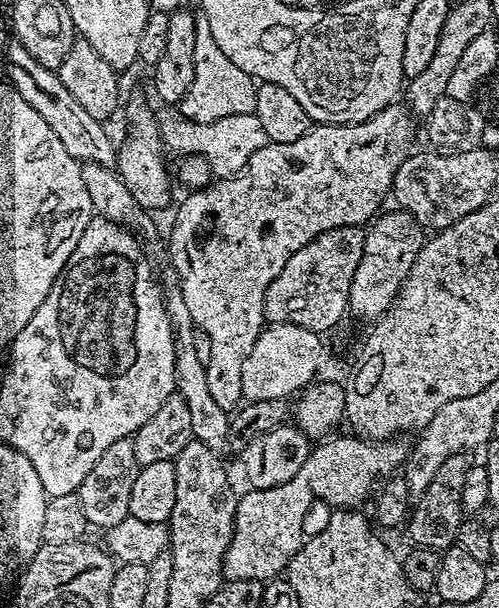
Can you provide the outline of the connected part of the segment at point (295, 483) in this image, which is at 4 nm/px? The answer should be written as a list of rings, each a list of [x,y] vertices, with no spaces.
[[[346,433],[343,439],[334,439],[335,437],[327,438],[325,441],[319,442],[317,446],[311,450],[308,461],[304,461],[304,465],[300,465],[299,471],[296,472],[296,477],[292,477],[289,481],[284,481],[284,485],[276,485],[272,489],[260,489],[255,491],[253,489],[247,490],[247,495],[244,494],[239,498],[238,504],[236,505],[236,517],[234,518],[234,528],[232,529],[232,541],[228,545],[228,553],[224,557],[222,562],[222,573],[226,579],[232,581],[260,581],[265,584],[267,581],[279,578],[285,572],[286,566],[292,561],[292,557],[296,557],[296,553],[301,549],[304,542],[304,534],[302,535],[302,526],[306,523],[306,514],[310,511],[310,506],[319,499],[322,503],[331,503],[331,508],[334,509],[358,509],[363,505],[362,502],[366,498],[371,498],[372,492],[375,490],[376,482],[374,483],[374,475],[382,475],[381,477],[390,477],[395,474],[394,471],[403,466],[406,462],[408,454],[408,443],[407,440],[402,437],[395,437],[393,439],[379,439],[377,441],[372,439],[359,439],[353,434]]]

